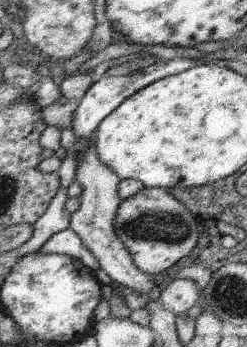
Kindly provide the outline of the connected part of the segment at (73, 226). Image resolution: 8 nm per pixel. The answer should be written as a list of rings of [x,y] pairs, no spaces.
[[[97,129],[90,145],[78,156],[79,161],[76,162],[76,181],[83,187],[79,196],[82,203],[80,209],[70,215],[68,228],[79,235],[87,250],[97,259],[99,266],[110,274],[113,281],[145,294],[155,284],[147,273],[134,265],[131,253],[115,234],[114,218],[122,201],[118,193],[121,178],[98,157],[96,136]]]

